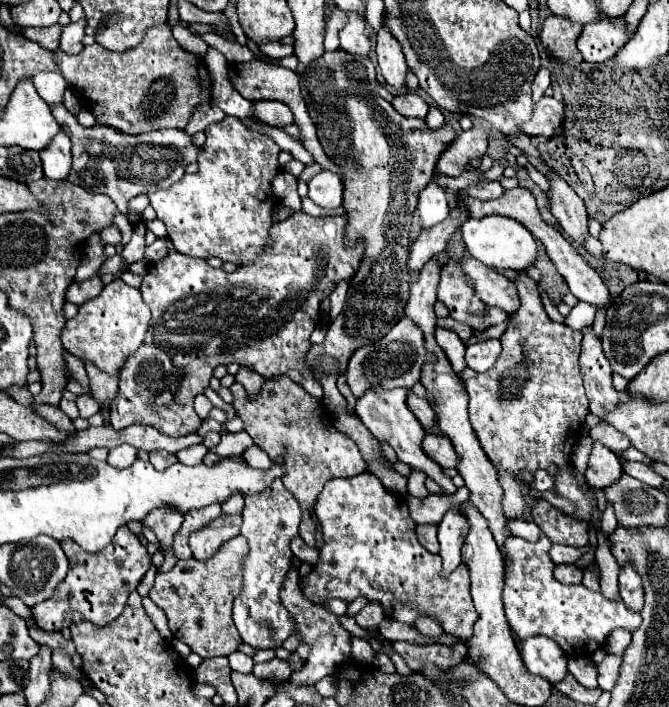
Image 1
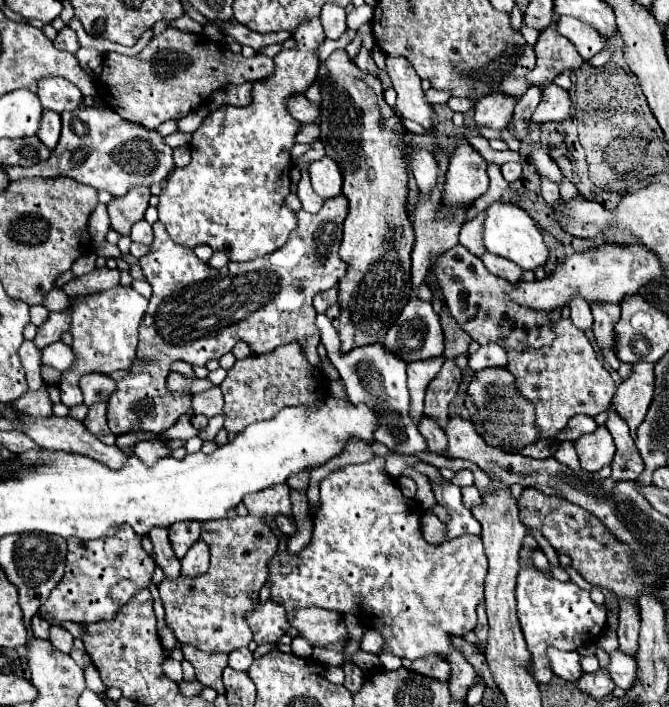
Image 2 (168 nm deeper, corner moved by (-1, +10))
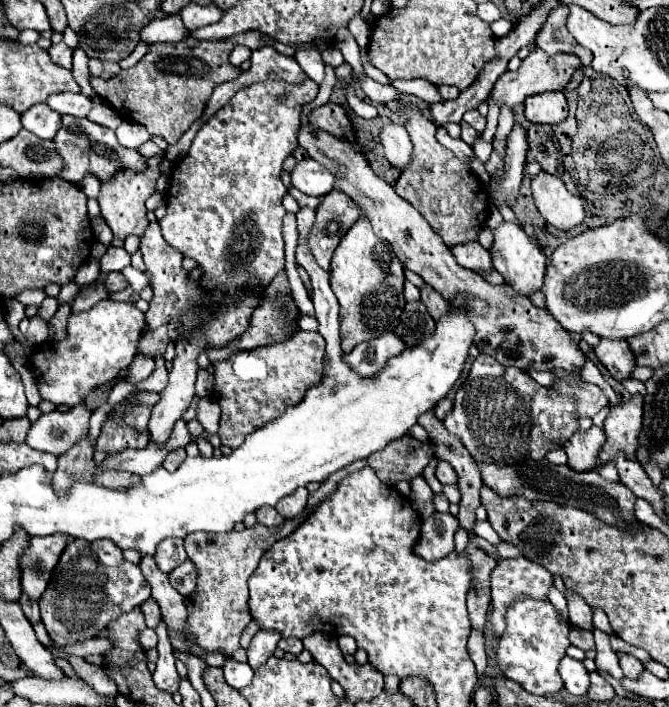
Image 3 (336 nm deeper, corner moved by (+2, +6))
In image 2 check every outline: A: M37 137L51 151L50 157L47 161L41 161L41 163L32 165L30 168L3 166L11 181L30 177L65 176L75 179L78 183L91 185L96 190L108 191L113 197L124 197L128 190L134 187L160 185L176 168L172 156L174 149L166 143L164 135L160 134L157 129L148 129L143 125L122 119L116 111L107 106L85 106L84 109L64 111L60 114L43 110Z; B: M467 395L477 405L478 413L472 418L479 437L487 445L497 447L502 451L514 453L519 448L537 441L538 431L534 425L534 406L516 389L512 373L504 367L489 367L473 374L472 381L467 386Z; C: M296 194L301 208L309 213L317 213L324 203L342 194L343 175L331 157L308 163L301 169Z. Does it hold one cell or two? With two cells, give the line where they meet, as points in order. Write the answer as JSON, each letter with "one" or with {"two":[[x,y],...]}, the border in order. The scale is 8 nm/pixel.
{"A":{"two":[[60,114],[61,129],[59,140],[51,152]]},"B":"one","C":{"two":[[311,163],[308,168],[310,184],[323,200]]}}

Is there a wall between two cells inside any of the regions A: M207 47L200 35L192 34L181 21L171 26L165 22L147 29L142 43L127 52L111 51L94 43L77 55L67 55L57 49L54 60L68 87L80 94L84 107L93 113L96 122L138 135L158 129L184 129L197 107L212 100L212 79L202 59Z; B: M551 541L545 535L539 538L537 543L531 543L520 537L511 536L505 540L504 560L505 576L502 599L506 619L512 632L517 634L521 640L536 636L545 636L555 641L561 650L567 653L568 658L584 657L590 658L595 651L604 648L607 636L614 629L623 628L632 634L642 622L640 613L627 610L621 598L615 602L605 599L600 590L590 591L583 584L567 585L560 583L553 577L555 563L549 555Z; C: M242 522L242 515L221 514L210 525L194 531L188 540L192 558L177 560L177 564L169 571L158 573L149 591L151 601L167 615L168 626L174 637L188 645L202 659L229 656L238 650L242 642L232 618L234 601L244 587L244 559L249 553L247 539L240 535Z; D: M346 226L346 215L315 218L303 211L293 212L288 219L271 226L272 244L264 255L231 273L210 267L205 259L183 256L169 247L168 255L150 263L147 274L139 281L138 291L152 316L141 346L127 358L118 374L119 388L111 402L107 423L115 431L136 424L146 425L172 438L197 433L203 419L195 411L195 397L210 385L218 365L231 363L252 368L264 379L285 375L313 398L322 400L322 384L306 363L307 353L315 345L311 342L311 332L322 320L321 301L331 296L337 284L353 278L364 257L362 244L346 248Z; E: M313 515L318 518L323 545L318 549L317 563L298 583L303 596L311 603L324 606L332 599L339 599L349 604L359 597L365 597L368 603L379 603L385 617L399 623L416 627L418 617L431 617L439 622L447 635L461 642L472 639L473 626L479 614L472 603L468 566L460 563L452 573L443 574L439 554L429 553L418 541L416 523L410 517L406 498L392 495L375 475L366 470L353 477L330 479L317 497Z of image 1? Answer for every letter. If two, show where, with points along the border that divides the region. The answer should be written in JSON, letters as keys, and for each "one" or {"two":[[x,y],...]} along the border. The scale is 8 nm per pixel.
{"A":{"two":[[171,26],[170,32],[174,38],[186,50],[201,58]]},"B":"one","C":{"two":[[239,534],[229,538],[207,560],[199,561],[192,558]]},"D":"one","E":"one"}

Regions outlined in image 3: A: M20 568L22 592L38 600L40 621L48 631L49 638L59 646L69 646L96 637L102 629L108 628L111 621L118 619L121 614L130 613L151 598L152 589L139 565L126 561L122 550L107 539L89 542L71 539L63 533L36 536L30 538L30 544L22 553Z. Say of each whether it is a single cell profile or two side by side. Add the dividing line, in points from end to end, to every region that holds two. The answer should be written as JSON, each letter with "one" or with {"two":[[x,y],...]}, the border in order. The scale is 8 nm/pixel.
{"A":{"two":[[71,539],[64,546],[56,565],[52,569],[50,579],[38,600]]}}

